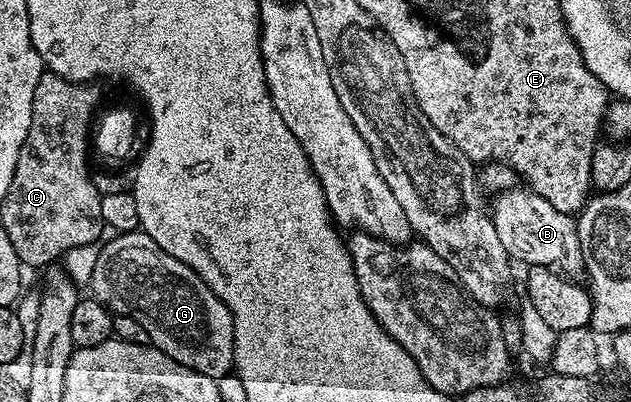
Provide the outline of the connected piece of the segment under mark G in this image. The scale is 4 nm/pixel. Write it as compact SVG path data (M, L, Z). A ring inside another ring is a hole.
M142 230L120 232L110 238L112 240L107 245L99 248L89 285L90 295L100 300L108 312L136 319L141 328L148 331L150 343L178 364L212 378L230 373L235 362L233 318L225 302L221 302L221 298L217 298L217 294L213 294L213 290L209 290L209 286L205 286L205 282L201 282L201 278L189 270L185 262L177 262L177 258L165 254L165 250L161 250L161 246L157 246L157 242L153 242L153 238Z

